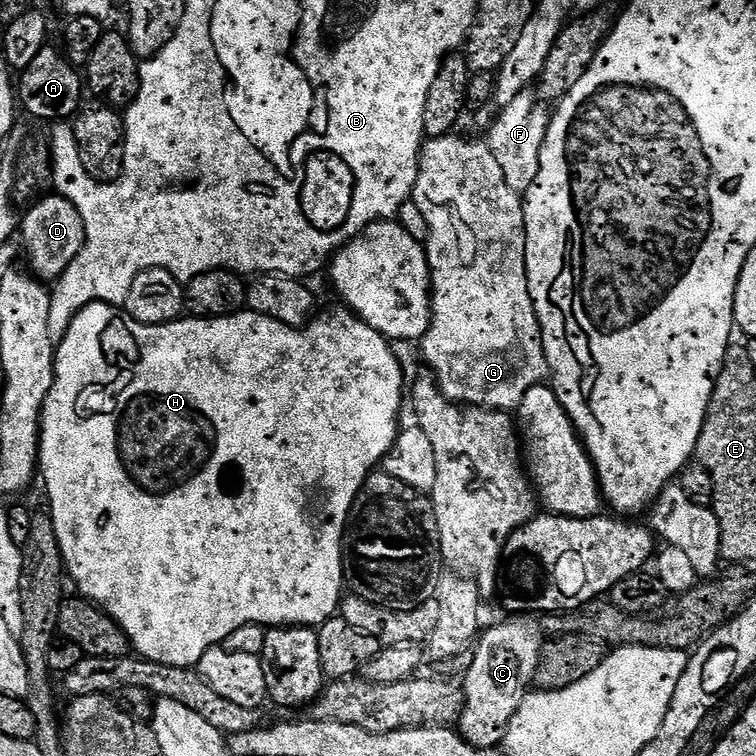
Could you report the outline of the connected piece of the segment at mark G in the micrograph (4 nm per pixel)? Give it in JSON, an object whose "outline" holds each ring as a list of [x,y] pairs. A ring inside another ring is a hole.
{"outline":[[[449,134],[447,136],[433,136],[425,139],[424,143],[420,145],[420,165],[418,166],[418,178],[416,185],[412,191],[412,200],[416,202],[418,209],[422,210],[425,215],[425,220],[429,226],[428,239],[426,241],[426,251],[428,254],[428,269],[432,275],[432,323],[428,325],[426,334],[422,341],[424,347],[424,360],[429,364],[431,375],[435,376],[436,383],[440,385],[440,390],[443,392],[444,397],[451,400],[453,404],[461,406],[475,406],[477,408],[499,408],[501,410],[516,410],[522,402],[523,395],[526,390],[530,390],[536,384],[544,384],[546,377],[549,375],[548,363],[546,362],[546,354],[542,346],[542,330],[538,322],[538,314],[534,310],[534,302],[532,295],[528,289],[528,271],[526,270],[526,226],[524,225],[524,201],[521,193],[512,192],[510,186],[506,186],[506,178],[502,178],[502,169],[498,167],[498,162],[494,159],[494,154],[488,149],[487,143],[483,139],[480,140],[467,140],[464,136],[456,136],[457,134]]]}

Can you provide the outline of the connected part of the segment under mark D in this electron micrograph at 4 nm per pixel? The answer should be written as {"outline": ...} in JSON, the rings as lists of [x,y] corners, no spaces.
{"outline":[[[48,195],[35,201],[25,216],[23,213],[18,226],[18,234],[30,264],[29,271],[42,282],[58,280],[81,252],[85,242],[84,223],[74,204],[61,196]]]}

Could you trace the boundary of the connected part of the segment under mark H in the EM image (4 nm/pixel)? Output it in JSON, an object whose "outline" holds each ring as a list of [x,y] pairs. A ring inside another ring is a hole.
{"outline":[[[87,304],[70,322],[66,334],[58,341],[56,348],[56,377],[52,383],[50,394],[44,403],[44,411],[40,418],[40,458],[38,472],[44,476],[44,488],[48,491],[48,504],[57,532],[58,546],[67,575],[72,575],[76,583],[75,590],[85,600],[94,603],[120,627],[131,644],[131,651],[137,657],[143,657],[151,663],[162,663],[170,667],[192,668],[199,665],[206,650],[220,646],[228,634],[247,624],[261,626],[319,626],[337,615],[344,582],[344,527],[348,525],[348,515],[352,509],[354,498],[360,492],[367,476],[377,471],[384,456],[394,446],[396,433],[402,424],[396,419],[400,416],[400,407],[406,404],[406,380],[400,369],[400,360],[392,353],[393,345],[378,330],[374,330],[366,322],[362,322],[355,312],[347,307],[339,306],[333,312],[324,312],[308,321],[302,328],[288,328],[282,322],[266,320],[255,314],[237,314],[235,316],[217,316],[215,318],[179,318],[168,324],[144,325],[125,314],[115,304]]]}

